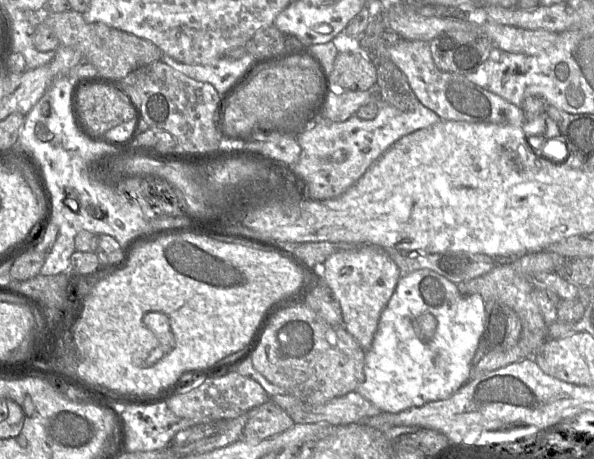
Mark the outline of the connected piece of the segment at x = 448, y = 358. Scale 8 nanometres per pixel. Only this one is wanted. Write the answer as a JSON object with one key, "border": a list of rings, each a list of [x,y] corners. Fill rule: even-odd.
{"border":[[[428,269],[402,276],[380,315],[372,345],[365,352],[364,381],[356,392],[389,413],[447,399],[472,378],[472,360],[484,329],[485,302],[481,295],[465,295],[457,284]]]}

